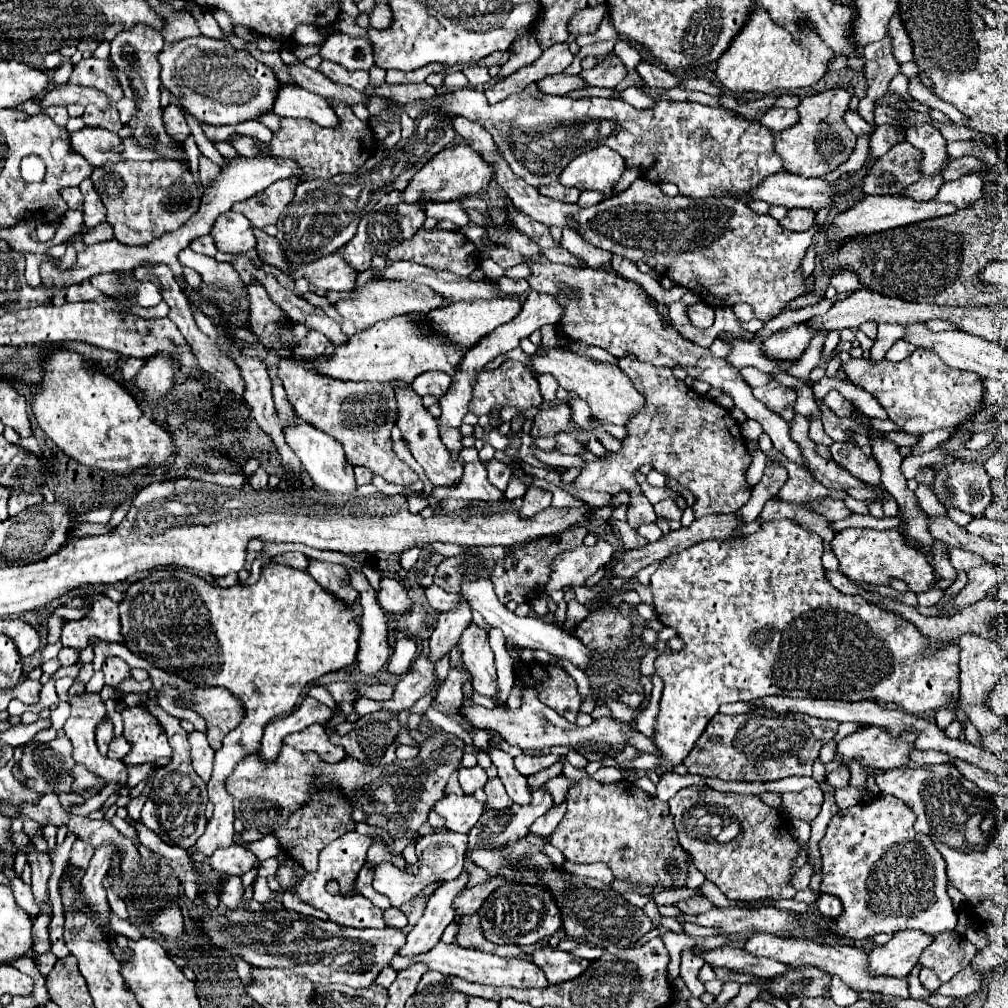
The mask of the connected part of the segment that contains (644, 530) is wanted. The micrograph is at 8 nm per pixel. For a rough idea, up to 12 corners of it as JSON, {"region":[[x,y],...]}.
{"region":[[656,523],[642,525],[638,529],[648,541],[658,541],[662,531]]}

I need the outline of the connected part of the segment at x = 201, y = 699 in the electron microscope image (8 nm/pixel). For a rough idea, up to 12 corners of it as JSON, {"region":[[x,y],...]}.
{"region":[[224,687],[180,695],[206,721],[214,751],[242,717],[242,703]]}

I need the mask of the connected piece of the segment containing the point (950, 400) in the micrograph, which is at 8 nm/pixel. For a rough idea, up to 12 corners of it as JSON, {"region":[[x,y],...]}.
{"region":[[916,349],[850,359],[850,383],[916,437],[980,405],[978,375]]}

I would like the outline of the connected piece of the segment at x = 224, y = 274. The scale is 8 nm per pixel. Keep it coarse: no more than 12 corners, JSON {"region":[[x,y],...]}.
{"region":[[180,251],[182,267],[196,269],[206,285],[236,293],[246,291],[228,263]]}

